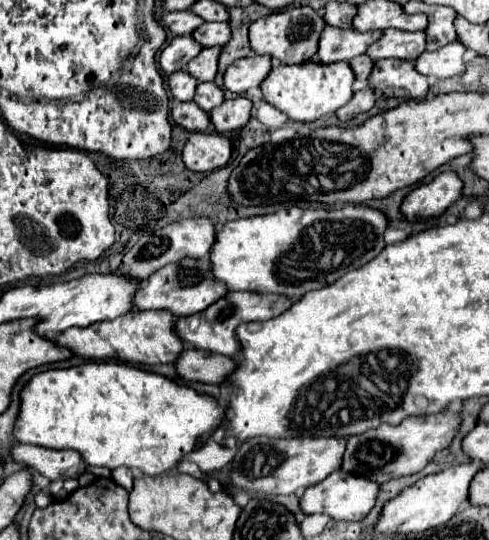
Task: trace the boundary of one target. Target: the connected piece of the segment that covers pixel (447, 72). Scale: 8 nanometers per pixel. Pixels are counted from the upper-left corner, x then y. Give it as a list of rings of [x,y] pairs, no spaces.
[[[451,42],[435,52],[423,52],[415,60],[415,70],[425,76],[435,76],[435,78],[451,78],[459,76],[465,70],[463,62],[465,46],[459,42]]]

